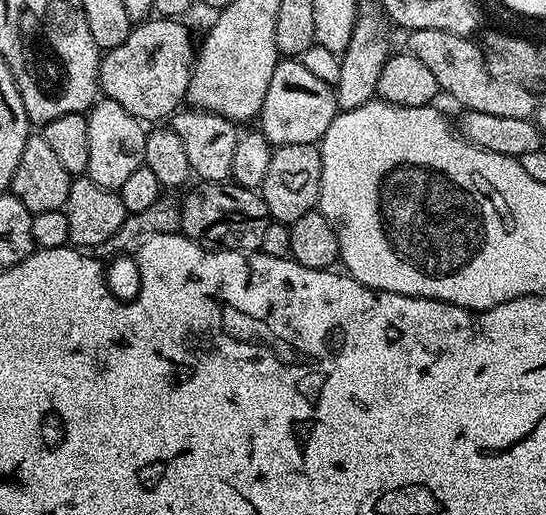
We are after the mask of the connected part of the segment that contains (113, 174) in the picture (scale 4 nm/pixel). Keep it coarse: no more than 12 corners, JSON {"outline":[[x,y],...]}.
{"outline":[[102,97],[88,111],[87,177],[120,191],[145,160],[146,127]]}

